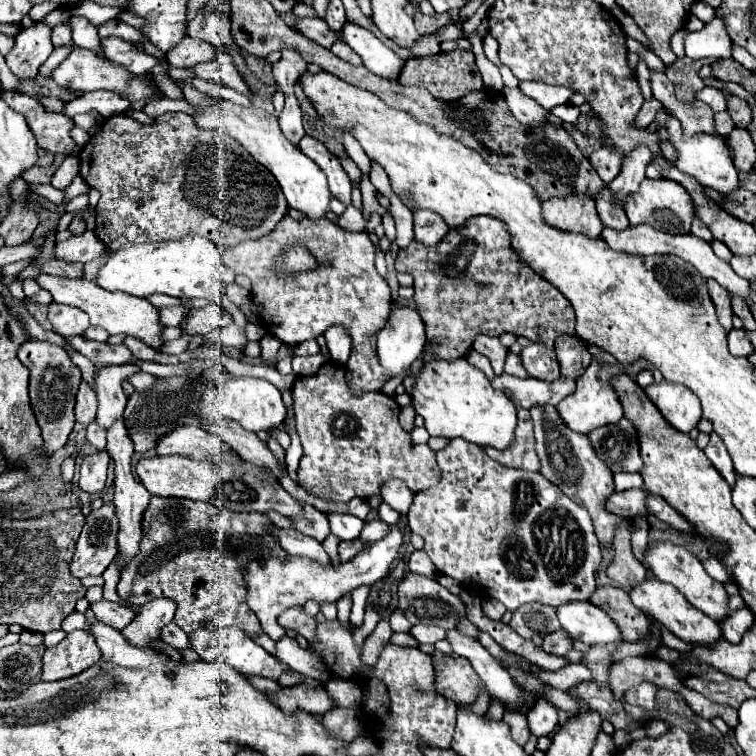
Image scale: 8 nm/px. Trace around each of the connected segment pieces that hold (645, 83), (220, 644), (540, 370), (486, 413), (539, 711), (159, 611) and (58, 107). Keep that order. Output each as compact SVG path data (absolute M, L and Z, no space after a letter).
M641 57L639 58L639 63L637 65L636 75L644 99L645 100L651 99L653 95L649 82L650 72L645 61Z
M237 627L201 629L201 631L195 631L189 639L191 639L193 649L197 651L197 655L203 661L223 661L223 663L231 665L235 671L239 671L243 675L261 675L261 677L269 677L269 679L277 681L281 677L281 673L285 671L285 665L279 659L275 659L273 655L269 655L263 647L259 647L255 641L251 641Z
M531 341L529 347L523 347L521 361L523 361L523 367L527 369L527 373L535 379L553 381L553 379L561 377L555 351L551 351L551 347L547 347L541 341Z
M465 357L455 361L433 359L427 363L415 381L411 397L415 411L425 419L429 435L445 439L463 437L469 443L481 447L491 445L495 449L505 449L515 439L517 411L513 401L503 391L495 391L485 373L467 363Z
M537 699L537 703L533 705L533 711L529 711L529 715L527 715L527 721L529 721L531 733L535 733L539 737L549 735L559 725L557 707L551 705L547 699Z
M153 599L153 603L145 603L145 607L139 609L135 619L125 629L121 629L121 635L133 647L163 653L151 643L161 639L161 627L169 625L173 621L173 615L175 615L175 603L171 599Z
M41 97L39 101L41 101L43 107L47 107L47 111L65 113L65 101L61 101L61 99L55 99L55 97Z

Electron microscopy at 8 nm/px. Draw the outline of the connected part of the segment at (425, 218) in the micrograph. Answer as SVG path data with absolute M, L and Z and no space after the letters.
M431 209L415 211L413 219L415 219L415 227L413 227L415 229L415 239L425 243L425 245L439 243L445 237L445 233L449 231L449 227L443 221L443 217L437 215Z

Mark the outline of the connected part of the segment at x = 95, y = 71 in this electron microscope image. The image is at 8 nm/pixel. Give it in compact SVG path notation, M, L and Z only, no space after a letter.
M73 47L73 51L67 55L67 59L53 71L51 75L55 79L57 85L65 87L65 89L73 89L73 91L97 91L97 89L111 89L121 93L123 97L127 97L129 101L139 101L139 99L149 99L157 93L157 89L153 87L153 83L145 81L143 77L135 77L129 75L129 71L125 71L123 67L97 57L93 51L89 49L81 49L81 47Z

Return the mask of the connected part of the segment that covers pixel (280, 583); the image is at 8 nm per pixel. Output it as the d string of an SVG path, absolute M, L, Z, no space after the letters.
M389 525L389 531L383 539L371 543L367 549L359 551L349 563L343 563L339 567L335 567L335 565L321 567L317 563L309 563L309 561L297 559L297 557L287 557L285 561L277 559L277 557L265 557L265 559L253 561L247 567L247 575L245 575L247 603L259 617L263 631L273 641L279 641L285 635L285 629L277 623L277 617L285 609L289 609L293 605L305 605L305 601L309 601L309 599L315 599L319 603L337 601L341 595L351 593L359 585L375 585L377 581L381 581L389 575L391 563L395 561L401 543L403 543L401 527Z

